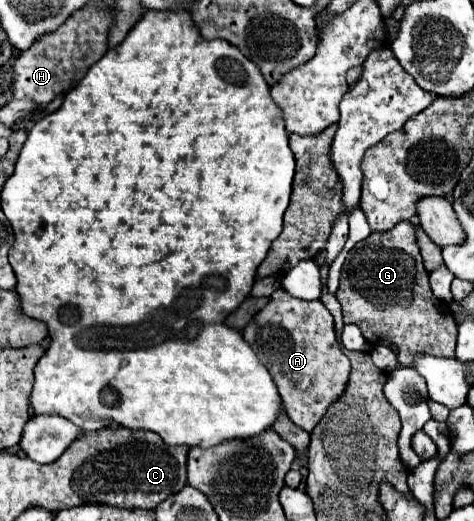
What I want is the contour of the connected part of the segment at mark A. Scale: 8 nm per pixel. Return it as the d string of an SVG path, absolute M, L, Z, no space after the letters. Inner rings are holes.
M277 289L273 299L249 321L243 337L271 373L289 419L311 433L327 407L343 395L351 373L349 359L335 339L333 317L327 307L319 299L303 301Z

